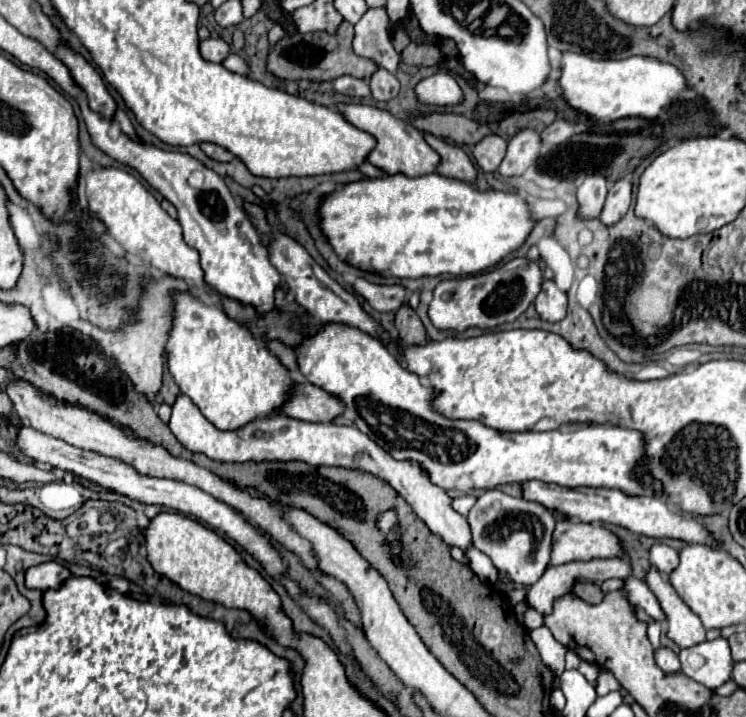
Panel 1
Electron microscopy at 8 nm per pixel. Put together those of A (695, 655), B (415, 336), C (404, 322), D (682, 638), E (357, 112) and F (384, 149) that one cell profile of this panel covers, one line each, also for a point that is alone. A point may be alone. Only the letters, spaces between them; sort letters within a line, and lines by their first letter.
A
B C
D
E F

